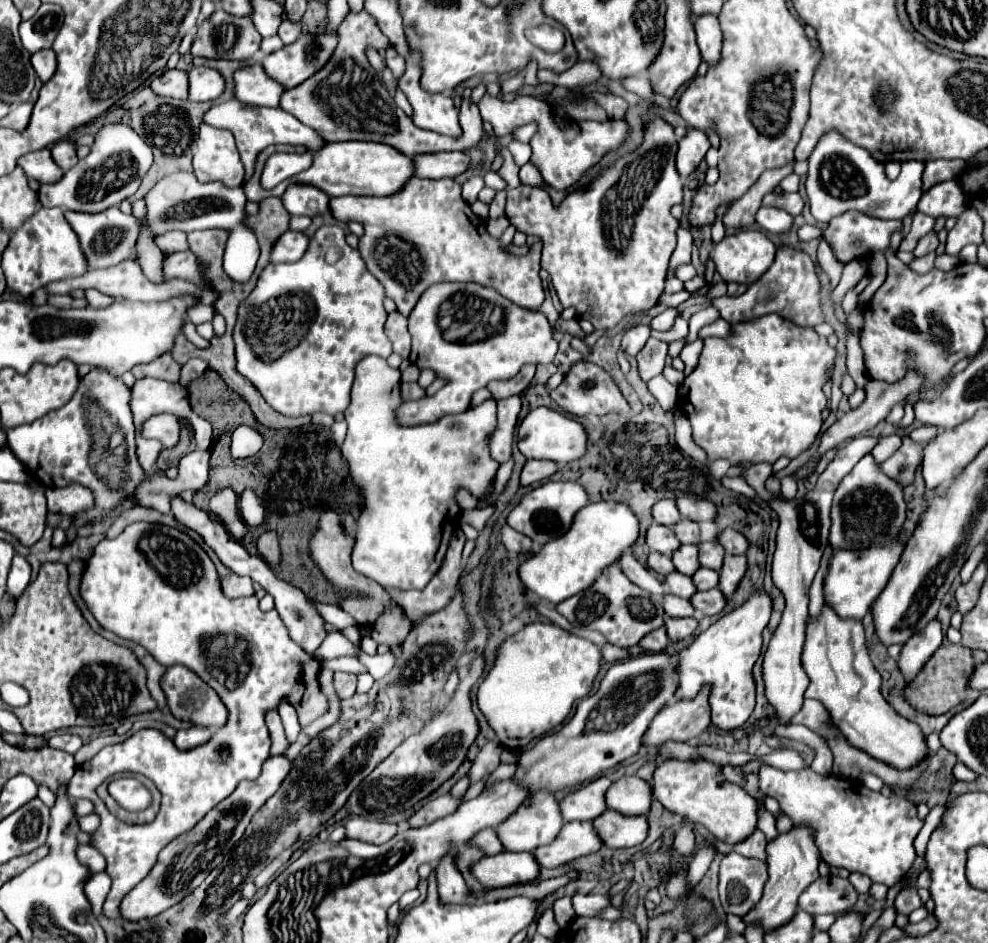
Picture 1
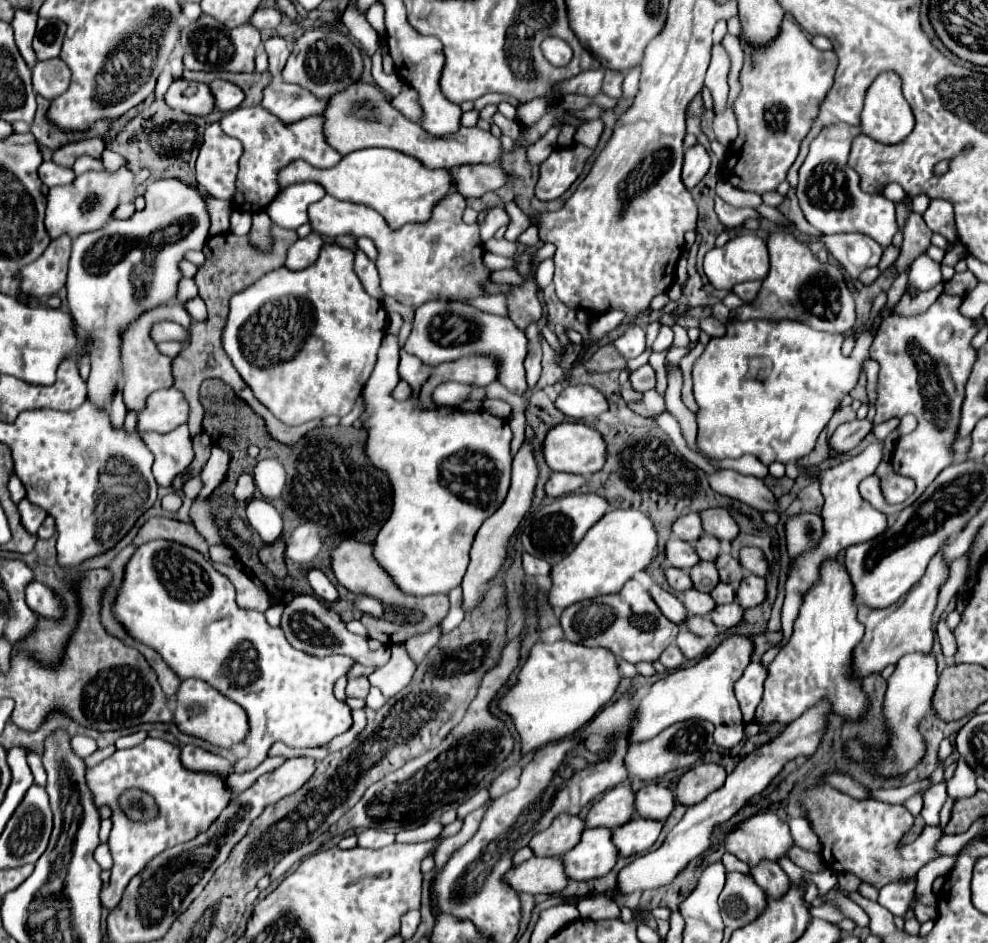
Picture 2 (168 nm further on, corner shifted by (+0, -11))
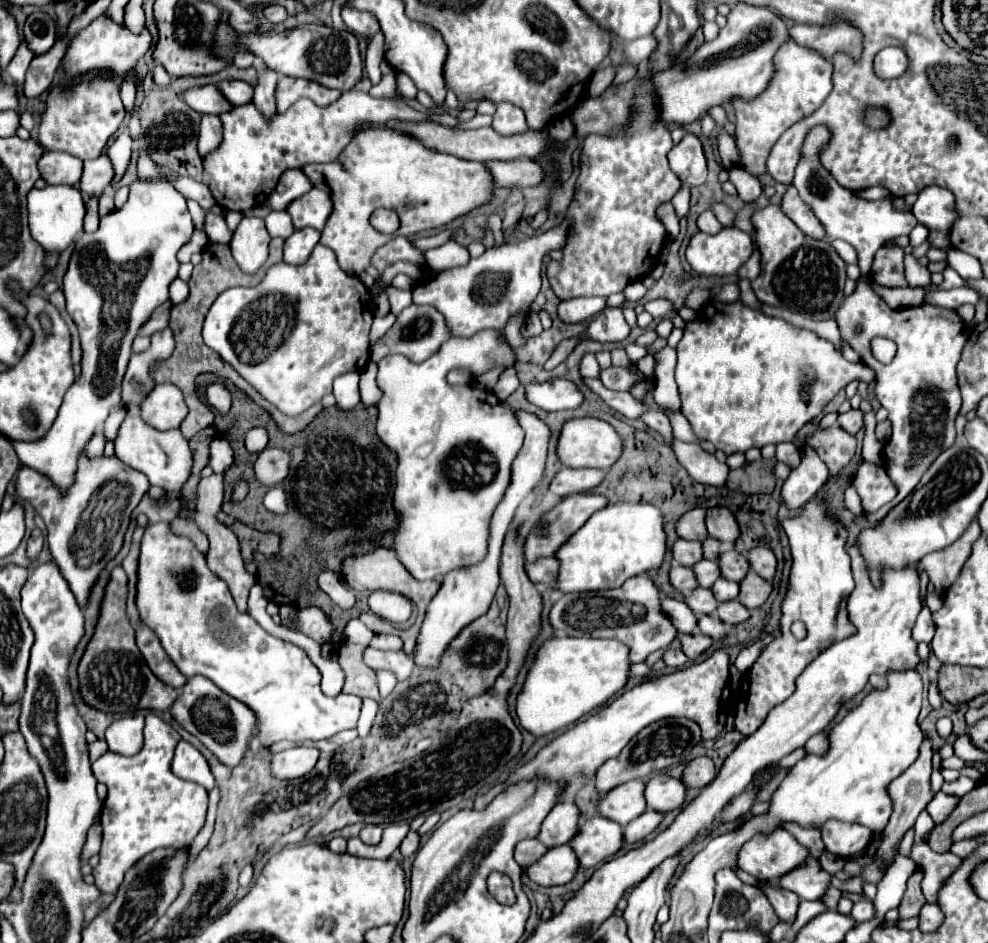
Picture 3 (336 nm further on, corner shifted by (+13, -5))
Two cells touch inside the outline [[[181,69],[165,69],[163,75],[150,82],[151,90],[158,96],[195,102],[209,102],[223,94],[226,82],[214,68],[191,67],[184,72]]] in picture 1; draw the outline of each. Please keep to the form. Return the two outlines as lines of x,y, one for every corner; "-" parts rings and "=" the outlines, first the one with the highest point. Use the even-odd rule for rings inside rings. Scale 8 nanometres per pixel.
181,67
172,70
165,69
163,75
154,77
150,82
151,90
158,96
188,100
188,95
190,95
188,70
184,69
184,72
181,72
181,69
=
191,67
188,70
190,95
188,100
209,102
219,98
225,90
226,82
219,71
210,67

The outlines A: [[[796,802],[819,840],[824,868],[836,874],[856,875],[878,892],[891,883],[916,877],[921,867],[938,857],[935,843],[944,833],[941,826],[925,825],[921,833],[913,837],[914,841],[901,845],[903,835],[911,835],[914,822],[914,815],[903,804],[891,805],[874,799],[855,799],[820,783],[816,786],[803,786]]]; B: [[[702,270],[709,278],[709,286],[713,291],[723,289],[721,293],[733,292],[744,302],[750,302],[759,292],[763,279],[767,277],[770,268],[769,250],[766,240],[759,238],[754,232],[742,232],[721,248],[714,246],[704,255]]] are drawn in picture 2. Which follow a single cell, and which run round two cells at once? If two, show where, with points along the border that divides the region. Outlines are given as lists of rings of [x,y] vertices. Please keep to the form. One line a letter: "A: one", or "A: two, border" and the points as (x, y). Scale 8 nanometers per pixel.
A: one
B: two, border (762, 281), (749, 280), (739, 282), (732, 291)

